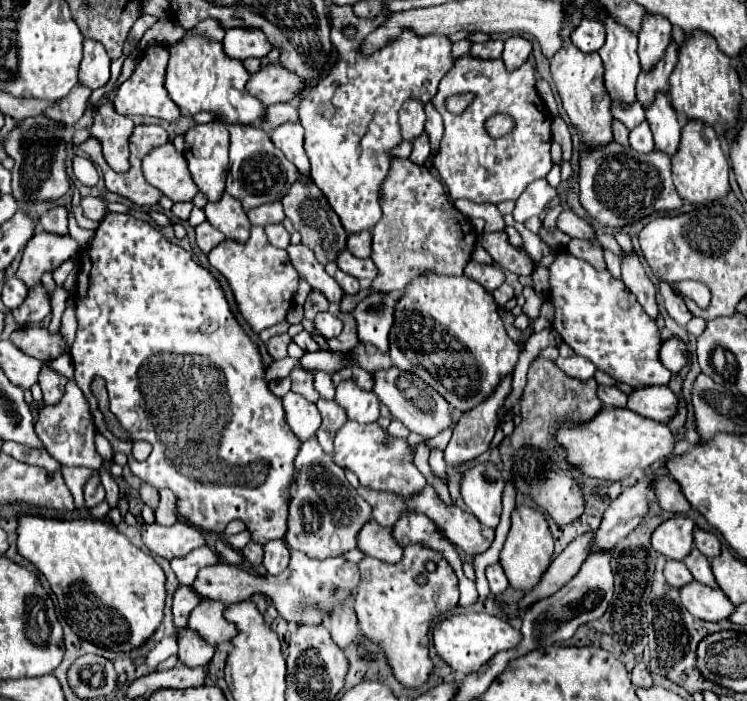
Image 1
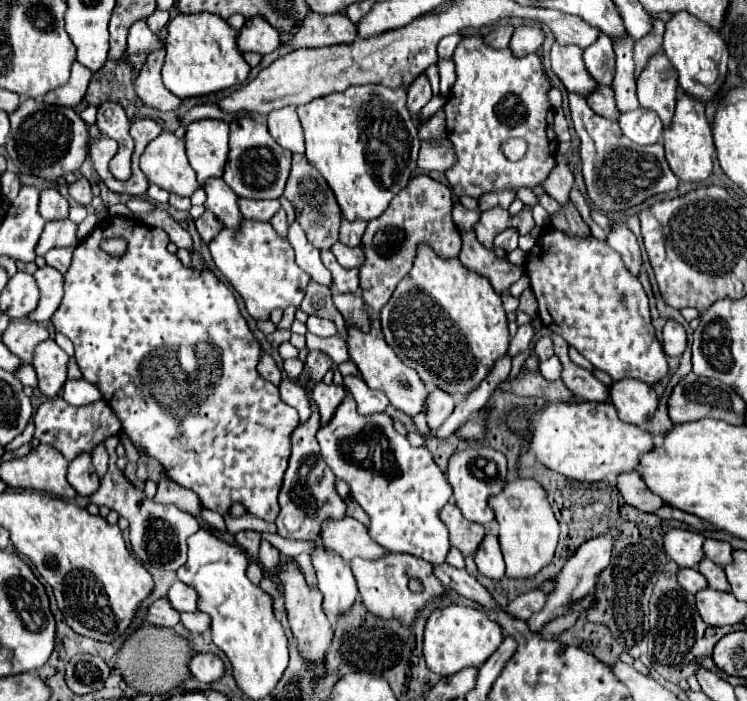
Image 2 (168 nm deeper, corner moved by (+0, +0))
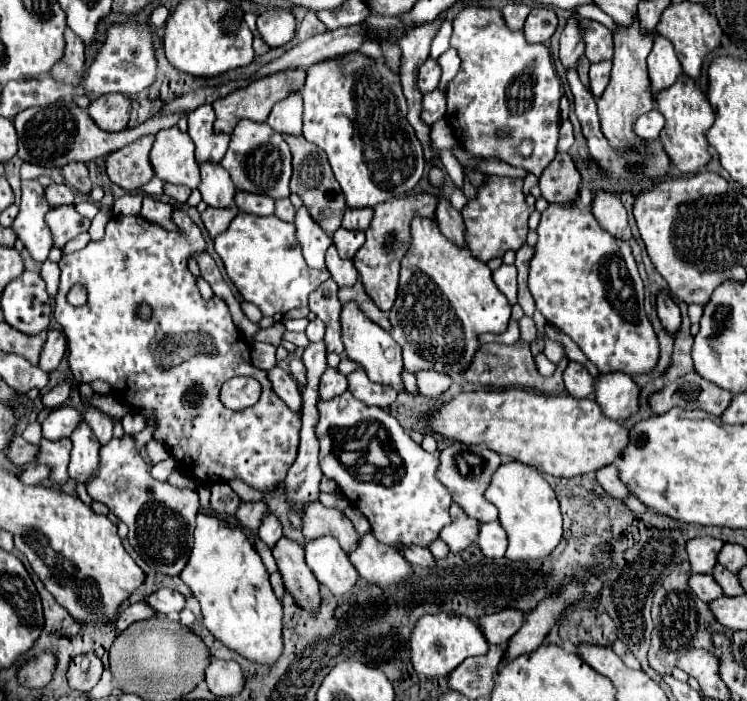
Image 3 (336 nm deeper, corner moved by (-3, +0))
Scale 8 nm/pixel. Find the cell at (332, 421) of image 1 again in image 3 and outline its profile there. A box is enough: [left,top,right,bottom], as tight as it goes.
[319,365,347,399]

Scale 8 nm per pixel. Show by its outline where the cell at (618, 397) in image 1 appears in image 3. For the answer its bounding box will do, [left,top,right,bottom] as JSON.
[565,361,593,397]

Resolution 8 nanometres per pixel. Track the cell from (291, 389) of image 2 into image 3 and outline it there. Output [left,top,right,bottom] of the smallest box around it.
[267,365,301,411]

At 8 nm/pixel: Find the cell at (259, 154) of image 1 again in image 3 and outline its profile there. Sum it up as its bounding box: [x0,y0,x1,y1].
[221,119,291,199]

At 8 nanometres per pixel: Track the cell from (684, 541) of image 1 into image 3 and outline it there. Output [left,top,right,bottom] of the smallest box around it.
[687,537,723,573]

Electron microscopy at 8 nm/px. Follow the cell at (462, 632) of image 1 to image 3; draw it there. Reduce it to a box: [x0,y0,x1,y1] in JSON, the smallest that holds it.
[409,613,489,677]

